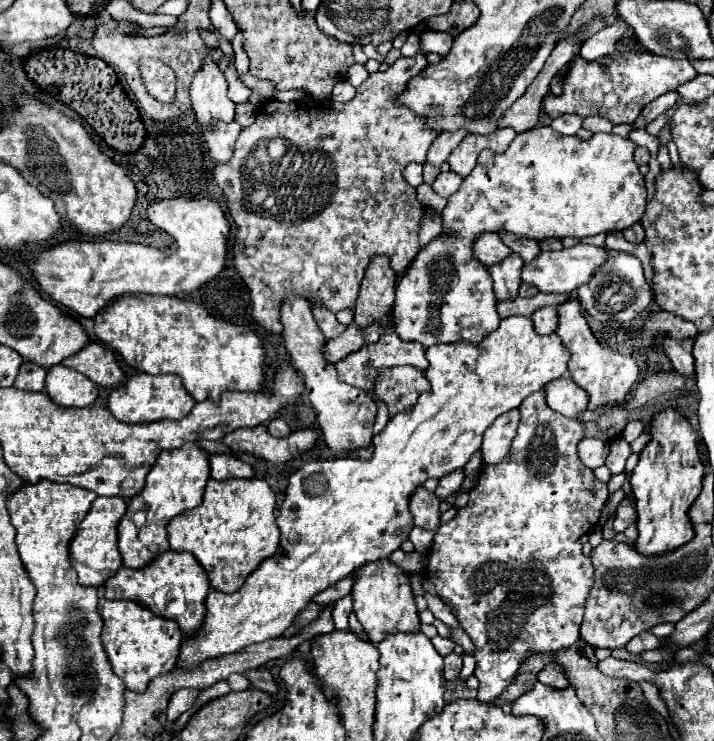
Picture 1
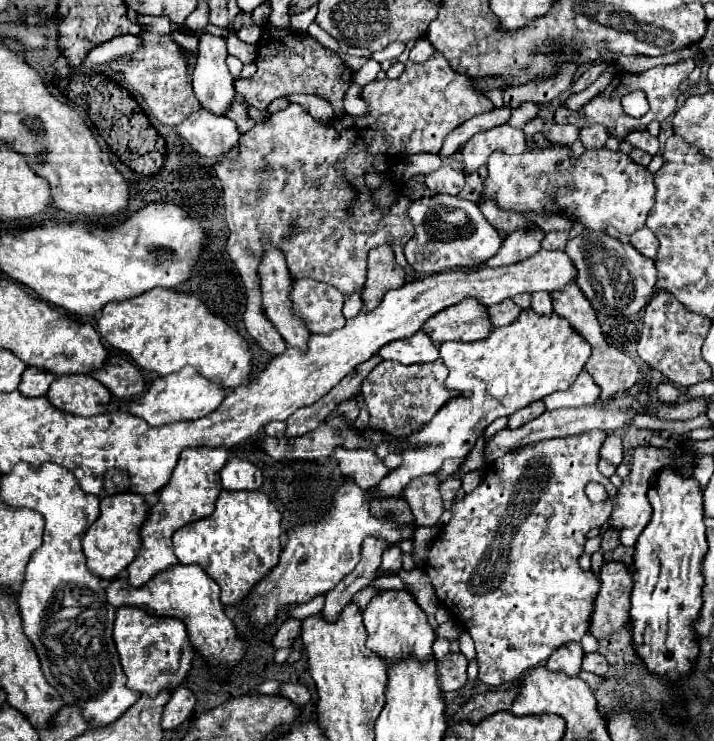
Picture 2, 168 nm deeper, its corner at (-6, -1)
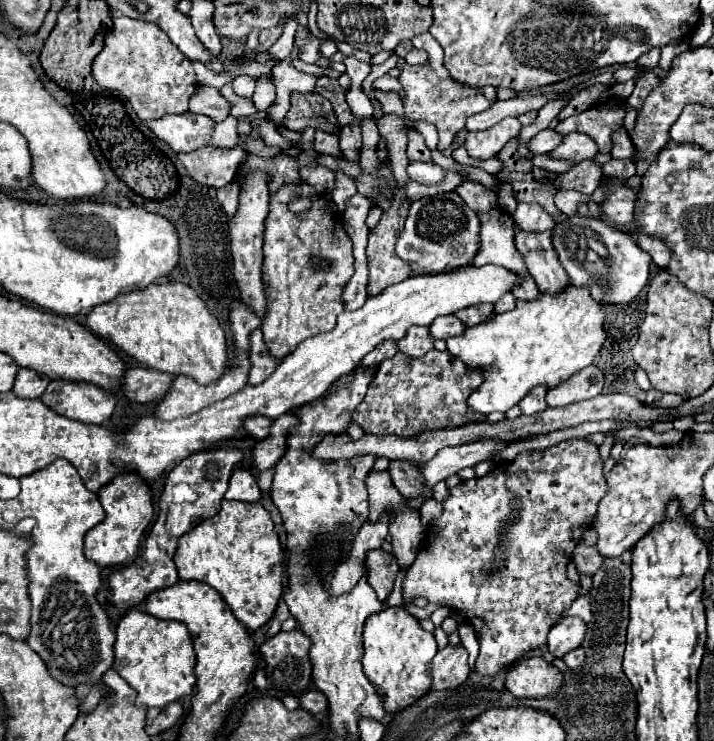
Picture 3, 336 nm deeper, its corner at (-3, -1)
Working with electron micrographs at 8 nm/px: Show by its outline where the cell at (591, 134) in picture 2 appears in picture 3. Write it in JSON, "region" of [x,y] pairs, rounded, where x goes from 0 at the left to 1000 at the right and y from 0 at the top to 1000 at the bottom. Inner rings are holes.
{"region":[[[797,179],[797,182],[791,182],[789,193],[777,204],[772,204],[772,209],[814,220],[817,215],[833,212],[836,204],[839,204],[836,193],[828,185],[822,185],[817,179]]]}

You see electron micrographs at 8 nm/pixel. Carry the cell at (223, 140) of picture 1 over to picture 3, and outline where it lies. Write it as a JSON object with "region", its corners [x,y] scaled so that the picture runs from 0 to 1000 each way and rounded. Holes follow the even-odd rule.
{"region":[[[268,150],[251,155],[231,155],[209,163],[209,174],[237,193],[245,206],[268,206],[296,193],[301,163],[290,155],[273,155]]]}

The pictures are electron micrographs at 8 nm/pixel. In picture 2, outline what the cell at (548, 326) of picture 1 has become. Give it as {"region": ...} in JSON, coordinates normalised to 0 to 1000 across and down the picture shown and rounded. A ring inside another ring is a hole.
{"region":[[[754,393],[745,398],[745,409],[742,414],[754,422],[754,425],[770,425],[773,422],[773,406],[770,398],[765,393]]]}

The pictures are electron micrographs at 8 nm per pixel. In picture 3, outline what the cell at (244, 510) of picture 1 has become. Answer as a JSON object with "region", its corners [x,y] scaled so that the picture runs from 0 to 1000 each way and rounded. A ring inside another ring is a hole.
{"region":[[[312,673],[310,690],[301,698],[254,722],[245,762],[251,781],[273,781],[304,795],[326,830],[349,849],[363,849],[380,835],[396,800],[396,744],[391,752],[391,725],[366,679]]]}

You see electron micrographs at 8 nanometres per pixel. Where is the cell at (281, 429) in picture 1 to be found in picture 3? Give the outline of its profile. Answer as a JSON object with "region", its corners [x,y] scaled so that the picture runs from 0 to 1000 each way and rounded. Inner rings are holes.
{"region":[[[357,560],[357,565],[346,565],[346,584],[354,587],[360,595],[368,595],[377,590],[377,579],[382,574],[380,565],[363,565],[363,560]]]}

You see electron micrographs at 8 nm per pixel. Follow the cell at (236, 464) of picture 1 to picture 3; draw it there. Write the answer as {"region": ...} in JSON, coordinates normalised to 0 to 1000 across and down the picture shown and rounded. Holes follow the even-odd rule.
{"region":[[[326,633],[321,657],[315,663],[315,673],[332,673],[332,676],[363,676],[366,660],[357,649],[357,644],[346,633]]]}

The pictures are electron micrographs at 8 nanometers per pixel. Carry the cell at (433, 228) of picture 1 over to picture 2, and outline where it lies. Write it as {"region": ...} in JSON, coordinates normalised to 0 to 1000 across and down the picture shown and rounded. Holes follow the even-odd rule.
{"region":[[[611,260],[577,271],[571,290],[580,304],[580,320],[569,328],[566,347],[583,368],[605,371],[636,360],[672,360],[703,333],[697,312],[678,296],[675,285],[661,271]]]}

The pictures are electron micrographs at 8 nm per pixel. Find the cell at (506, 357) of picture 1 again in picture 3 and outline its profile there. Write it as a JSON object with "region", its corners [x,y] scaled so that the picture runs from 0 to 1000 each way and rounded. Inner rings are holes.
{"region":[[[794,387],[794,393],[783,398],[755,398],[749,406],[724,406],[724,414],[718,420],[693,425],[693,430],[654,441],[654,447],[646,455],[632,455],[626,457],[626,474],[646,484],[654,498],[660,501],[674,501],[679,509],[676,517],[660,530],[657,536],[657,555],[682,560],[690,555],[707,557],[716,549],[721,549],[738,528],[744,528],[752,520],[761,520],[766,525],[775,525],[794,514],[800,506],[814,501],[817,495],[828,493],[831,482],[839,476],[842,466],[847,460],[847,447],[845,447],[845,417],[836,406],[828,404],[822,390],[814,387]]]}

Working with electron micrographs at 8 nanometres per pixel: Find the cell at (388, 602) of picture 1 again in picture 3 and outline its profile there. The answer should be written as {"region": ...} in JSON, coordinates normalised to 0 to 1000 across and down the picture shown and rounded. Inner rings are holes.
{"region":[[[539,819],[536,825],[520,830],[511,838],[511,843],[508,843],[508,873],[511,873],[508,903],[517,911],[520,922],[539,941],[539,957],[545,962],[553,962],[553,960],[576,951],[581,943],[587,943],[587,938],[601,933],[601,927],[604,927],[604,908],[601,908],[601,903],[604,903],[604,889],[612,881],[612,868],[609,868],[606,857],[598,854],[587,843],[587,835],[567,825],[567,819]]]}

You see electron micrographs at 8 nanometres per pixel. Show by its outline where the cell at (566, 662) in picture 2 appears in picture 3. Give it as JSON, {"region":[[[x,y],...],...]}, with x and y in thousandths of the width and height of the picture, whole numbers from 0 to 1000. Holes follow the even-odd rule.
{"region":[[[791,833],[789,841],[777,843],[769,852],[769,862],[766,862],[769,881],[775,887],[789,889],[797,879],[808,876],[817,868],[819,854],[822,854],[822,846],[819,846],[819,841],[814,835],[808,835],[808,833]]]}

